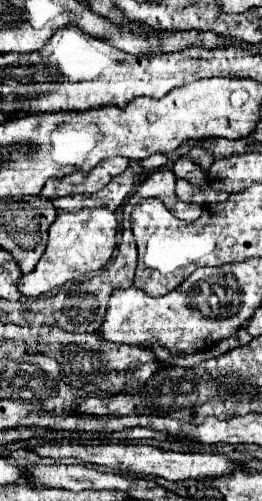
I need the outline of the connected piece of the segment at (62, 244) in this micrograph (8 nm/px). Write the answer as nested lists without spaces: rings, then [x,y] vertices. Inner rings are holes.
[[[81,209],[73,213],[59,213],[49,229],[49,243],[35,269],[19,279],[17,289],[25,297],[39,297],[55,287],[65,285],[85,273],[99,271],[113,255],[117,235],[117,219],[113,211]]]

